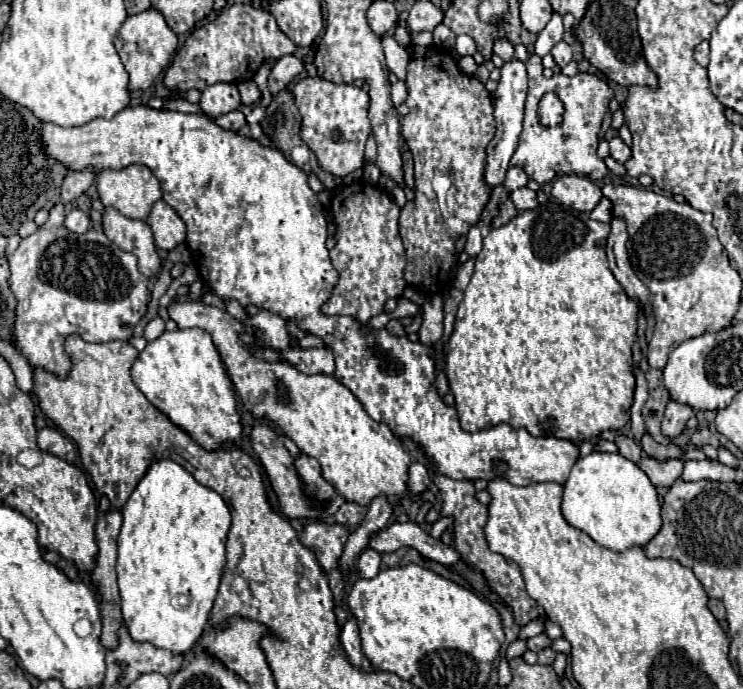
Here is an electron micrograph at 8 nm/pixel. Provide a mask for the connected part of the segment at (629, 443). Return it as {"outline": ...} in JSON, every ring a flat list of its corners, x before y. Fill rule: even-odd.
{"outline":[[618,437,618,439,616,439,616,445,618,445,620,453,622,453,626,459,630,459,630,461,634,461,634,463,638,463,638,461,642,459,642,447,640,447,634,439,630,439,630,437]]}

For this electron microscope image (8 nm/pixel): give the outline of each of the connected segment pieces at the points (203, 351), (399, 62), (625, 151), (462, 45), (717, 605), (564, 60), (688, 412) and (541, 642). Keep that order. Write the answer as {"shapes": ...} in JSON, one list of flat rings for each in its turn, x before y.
{"shapes":[[[204,329,164,331,156,341,148,341,132,363,132,381,176,425,200,441,204,449,218,449,224,443,238,443,242,435,236,411,238,397,230,391,232,383,222,367,212,337]],[[386,35,386,37,382,39,382,47,384,47,386,61,388,61,388,69,390,69,392,73,396,73,396,77,398,77,400,81,404,81,404,79,406,79,406,65,408,65,408,61,410,61,408,49,400,47,392,35]],[[612,137,610,139,610,157,616,159,618,163,626,163,630,157,630,147,620,137]],[[458,35,458,37,456,37,456,43,454,43,454,49,456,49,460,55,474,55,474,53,476,53,476,43,474,43,472,37,468,37,468,35]],[[708,599,708,609,720,621,720,625,726,629,726,611,724,611,724,605,718,599]],[[560,41,552,47,552,55,554,55,554,61,558,63,558,67,566,67,572,61,572,47,566,41]],[[674,399,668,401,666,411,664,411,664,421,662,421,662,433,668,437,676,437,678,433,684,431,686,421,694,417,694,411,686,403,678,403]],[[542,633,542,635,530,637,526,643,528,643,528,649,530,649,530,651,538,653,538,651,542,651,542,649,550,647,550,645,552,645,552,639,548,639,548,635,546,635,546,633]]]}

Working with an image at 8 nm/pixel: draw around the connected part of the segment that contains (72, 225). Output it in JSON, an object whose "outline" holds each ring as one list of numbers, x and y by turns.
{"outline":[[70,209,66,215,66,225,72,233,86,233,90,229,90,215,82,209]]}

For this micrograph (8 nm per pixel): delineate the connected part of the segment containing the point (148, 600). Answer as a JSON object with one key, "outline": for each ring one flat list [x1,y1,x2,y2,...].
{"outline":[[156,459,156,461,150,463,146,475,136,485,136,489,130,495,130,499,126,501,122,513,124,513,124,523,122,523,120,537,118,537,118,563,116,563,116,571,118,571,118,587,120,587,120,597,122,597,120,607,122,607,124,623,126,623,126,627,128,627,128,631,130,631,130,635,132,635,134,641,148,641,148,643,154,643,156,647,170,649,172,653,184,653,184,651,188,651,188,649,194,647,194,643,200,639,202,631,208,625,208,615,210,615,210,609,214,605,214,599,216,599,216,593,218,593,218,585,220,585,220,573,222,573,224,561,226,561,226,555,224,555,226,553,226,535,228,535,230,521,232,521,230,507,226,505,226,501,216,491,200,485,174,459]]}

